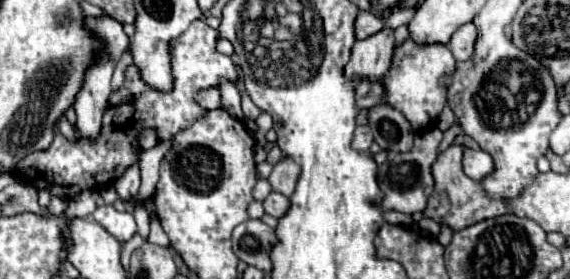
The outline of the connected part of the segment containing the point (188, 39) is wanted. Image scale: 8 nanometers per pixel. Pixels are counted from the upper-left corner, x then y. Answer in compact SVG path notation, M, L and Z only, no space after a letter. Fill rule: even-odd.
M193 21L189 25L189 29L181 35L181 39L177 39L177 47L173 49L173 77L175 77L175 87L173 91L167 91L165 95L161 95L161 91L149 91L149 87L145 87L145 83L141 83L141 77L137 75L137 67L129 67L127 75L125 75L125 85L113 93L109 97L109 107L105 109L103 115L103 131L101 137L97 137L95 141L87 141L87 139L79 139L77 143L67 141L63 135L55 135L51 147L47 151L39 151L39 153L31 153L27 155L19 165L17 171L23 173L23 179L27 183L33 183L33 187L43 189L49 187L53 191L53 195L61 195L61 197L75 197L77 193L85 191L85 189L107 189L109 185L113 185L115 179L119 179L123 175L123 171L135 163L135 157L139 153L139 143L137 143L137 133L145 127L155 127L159 131L159 139L173 139L177 135L177 131L189 127L193 123L193 119L201 117L205 111L195 103L195 95L201 89L219 85L221 77L227 77L229 81L235 81L237 73L235 73L235 63L231 57L219 53L215 49L217 45L217 31L211 29L205 21Z

